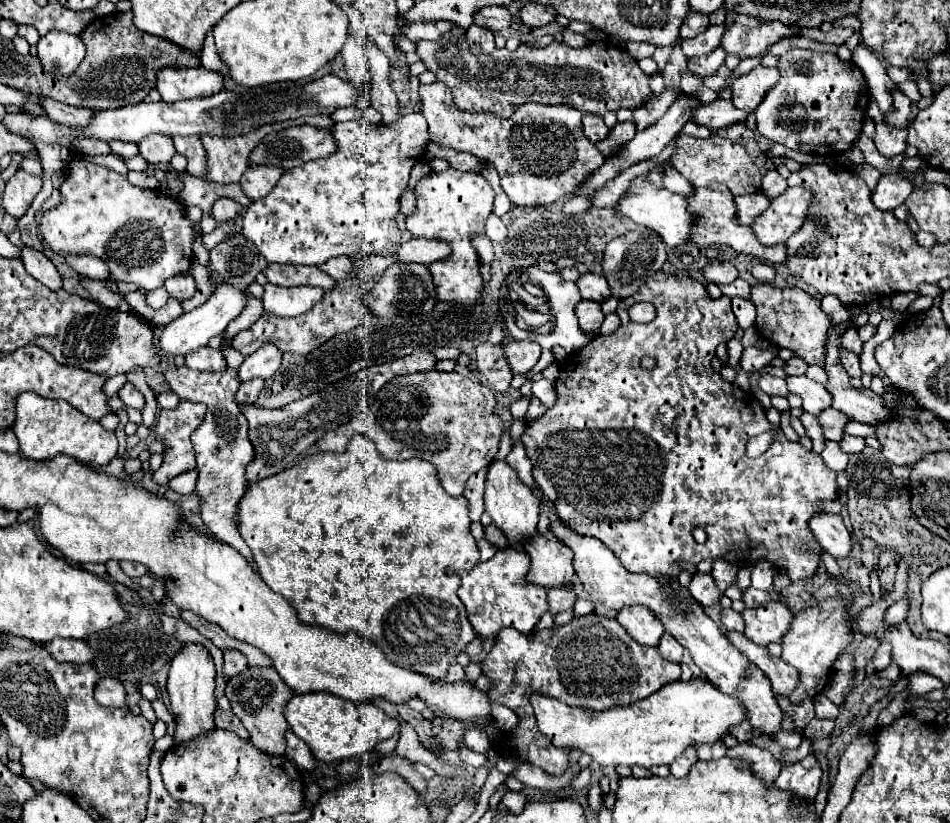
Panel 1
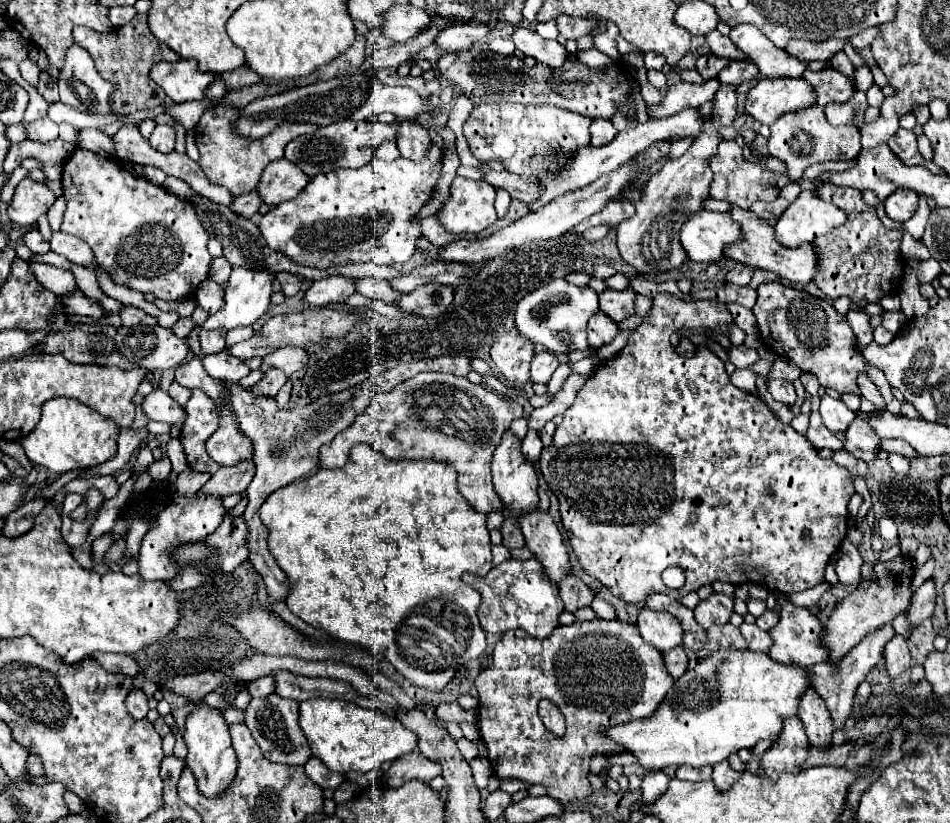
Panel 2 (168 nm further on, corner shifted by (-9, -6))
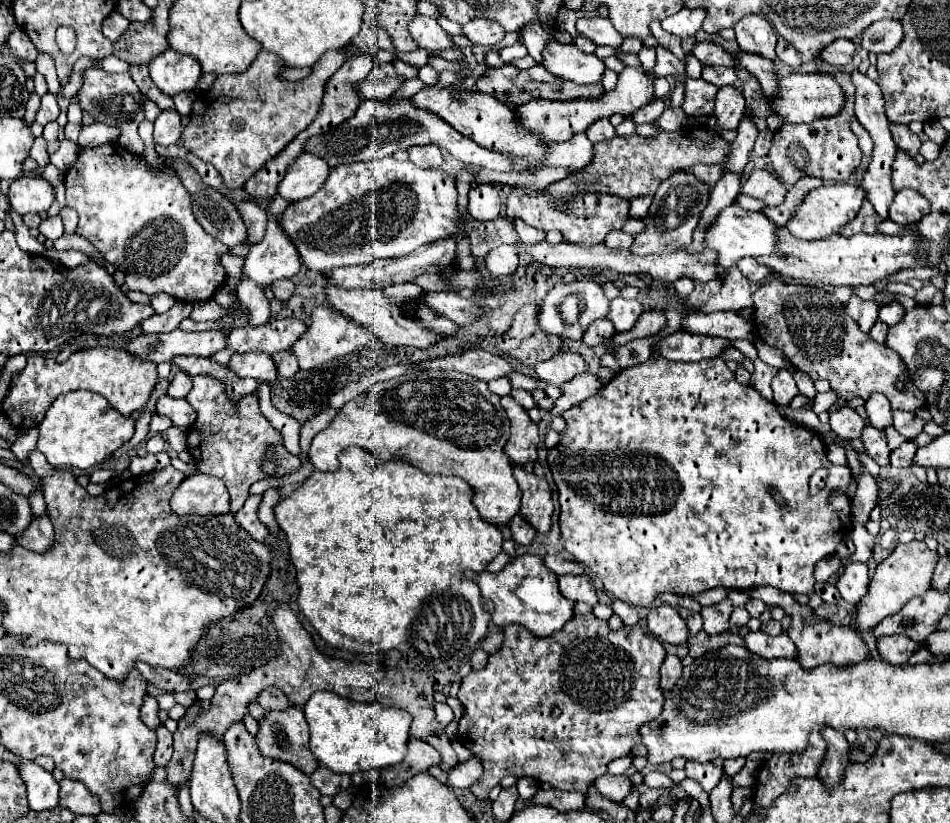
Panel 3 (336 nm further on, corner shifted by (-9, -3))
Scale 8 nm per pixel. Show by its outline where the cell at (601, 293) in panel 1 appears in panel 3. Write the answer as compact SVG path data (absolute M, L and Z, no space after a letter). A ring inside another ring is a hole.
M619 296L619 298L611 300L611 312L607 318L613 322L617 332L627 332L635 326L641 312L643 312L643 308L637 300L623 300Z

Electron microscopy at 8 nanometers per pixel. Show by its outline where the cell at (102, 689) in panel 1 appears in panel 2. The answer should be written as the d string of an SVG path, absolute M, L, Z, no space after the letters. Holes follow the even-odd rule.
M141 689L129 691L129 695L127 695L127 699L125 699L125 707L127 707L129 715L133 715L135 719L143 719L143 717L147 715L147 711L149 711L145 693L143 693Z

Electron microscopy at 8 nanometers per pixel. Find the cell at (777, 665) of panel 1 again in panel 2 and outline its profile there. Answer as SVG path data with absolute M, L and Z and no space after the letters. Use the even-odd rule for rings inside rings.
M809 687L809 691L805 691L805 695L801 695L799 699L799 719L805 725L805 733L809 735L811 745L825 747L831 743L831 717L823 699L813 687Z

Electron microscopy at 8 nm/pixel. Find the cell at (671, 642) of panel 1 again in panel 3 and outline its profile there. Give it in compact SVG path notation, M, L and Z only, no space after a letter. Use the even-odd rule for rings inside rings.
M677 656L665 658L665 662L661 666L661 682L659 682L659 688L663 694L675 686L675 682L681 678L681 670L683 670L683 664Z

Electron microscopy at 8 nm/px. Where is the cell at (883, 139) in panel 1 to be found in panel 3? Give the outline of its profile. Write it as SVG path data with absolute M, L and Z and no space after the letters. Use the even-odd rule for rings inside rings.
M889 124L889 130L893 134L893 140L897 144L897 148L901 148L903 152L907 152L909 156L917 156L919 148L921 148L921 138L917 134L913 134L909 130L909 126L903 124Z

